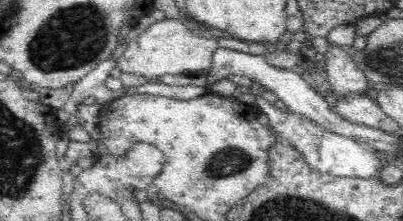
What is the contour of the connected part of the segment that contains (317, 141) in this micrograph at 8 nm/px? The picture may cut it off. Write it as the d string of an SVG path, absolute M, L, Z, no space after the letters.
M255 90L255 107L260 113L265 113L269 118L268 127L274 131L280 141L294 147L306 159L315 171L339 177L370 178L377 176L381 162L372 149L367 148L353 138L341 136L335 132L325 130L313 120L291 110L281 110L274 104L265 100L258 90Z

